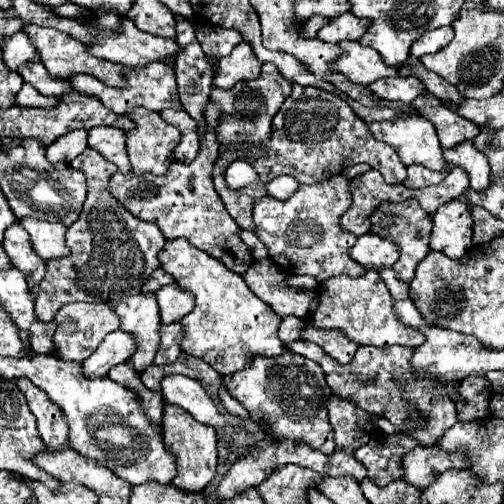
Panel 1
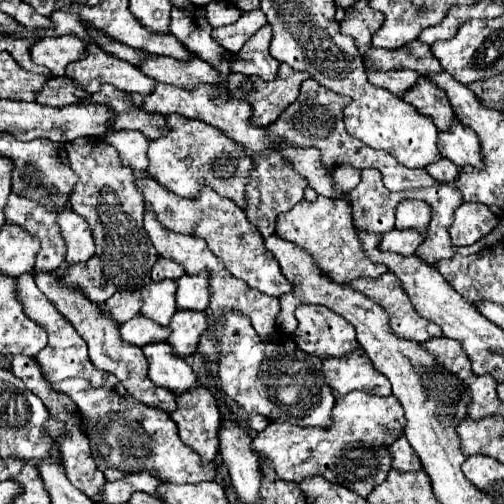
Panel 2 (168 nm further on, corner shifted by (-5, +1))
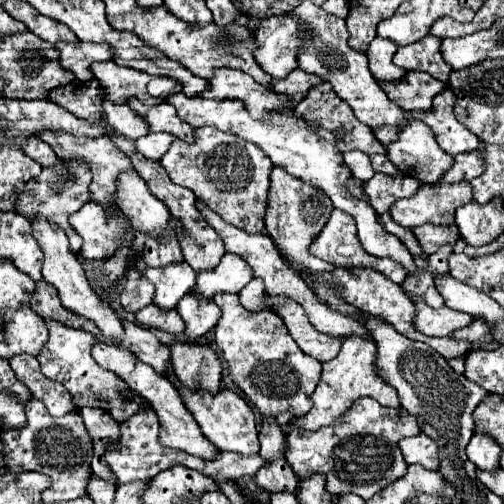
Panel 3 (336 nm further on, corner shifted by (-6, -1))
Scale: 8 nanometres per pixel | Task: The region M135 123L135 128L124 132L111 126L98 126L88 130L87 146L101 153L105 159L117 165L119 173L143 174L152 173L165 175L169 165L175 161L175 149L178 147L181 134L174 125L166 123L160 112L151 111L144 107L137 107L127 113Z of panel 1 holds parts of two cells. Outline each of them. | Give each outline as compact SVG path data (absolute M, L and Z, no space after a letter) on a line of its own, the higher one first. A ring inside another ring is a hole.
M137 107L127 113L135 123L135 128L125 132L125 141L127 144L127 153L129 164L131 164L134 174L152 173L156 175L165 175L168 172L169 165L175 161L175 149L178 147L181 134L174 125L166 123L160 112L151 111L144 107Z
M98 126L88 130L87 146L117 165L119 173L131 173L125 132L117 127Z

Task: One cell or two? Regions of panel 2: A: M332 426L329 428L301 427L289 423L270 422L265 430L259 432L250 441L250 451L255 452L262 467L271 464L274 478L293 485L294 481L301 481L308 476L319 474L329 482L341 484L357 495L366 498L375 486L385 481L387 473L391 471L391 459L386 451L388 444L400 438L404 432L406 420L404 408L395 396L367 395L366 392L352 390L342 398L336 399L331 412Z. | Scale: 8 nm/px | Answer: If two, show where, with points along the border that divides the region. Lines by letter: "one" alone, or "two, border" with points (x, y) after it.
A: one

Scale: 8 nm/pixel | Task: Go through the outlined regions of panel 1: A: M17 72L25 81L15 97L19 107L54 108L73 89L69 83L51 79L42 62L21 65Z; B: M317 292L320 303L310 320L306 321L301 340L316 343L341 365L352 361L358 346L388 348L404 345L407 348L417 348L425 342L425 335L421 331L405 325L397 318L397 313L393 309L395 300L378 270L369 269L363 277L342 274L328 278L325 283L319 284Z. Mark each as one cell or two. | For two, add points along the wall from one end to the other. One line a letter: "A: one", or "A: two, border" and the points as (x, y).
A: two, border (25, 82), (31, 84), (42, 94), (58, 96), (60, 98)
B: two, border (310, 320), (322, 330), (332, 328), (341, 331), (358, 345)

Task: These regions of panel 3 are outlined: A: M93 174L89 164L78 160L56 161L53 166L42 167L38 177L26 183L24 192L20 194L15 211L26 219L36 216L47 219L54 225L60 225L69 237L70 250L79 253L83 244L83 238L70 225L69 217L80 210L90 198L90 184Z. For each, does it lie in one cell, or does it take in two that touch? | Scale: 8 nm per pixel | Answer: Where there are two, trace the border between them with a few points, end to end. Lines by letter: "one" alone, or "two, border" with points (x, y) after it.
A: one

